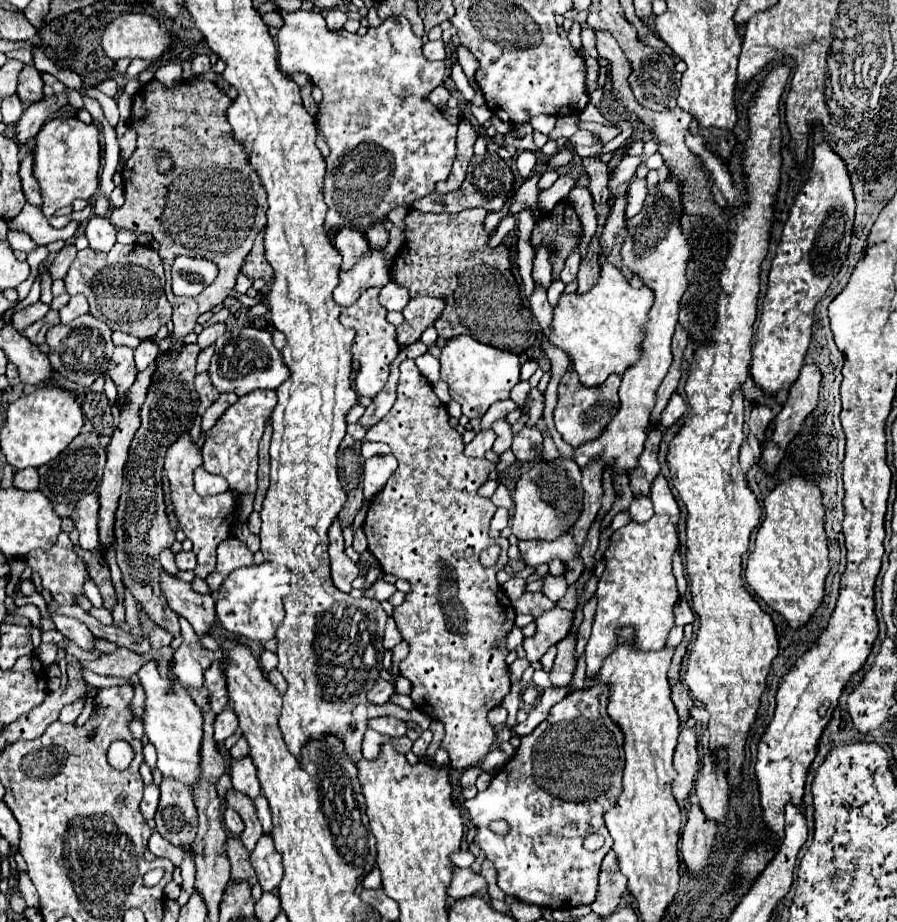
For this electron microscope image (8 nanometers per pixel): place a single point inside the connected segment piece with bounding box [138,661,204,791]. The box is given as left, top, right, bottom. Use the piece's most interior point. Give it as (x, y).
(172, 722)

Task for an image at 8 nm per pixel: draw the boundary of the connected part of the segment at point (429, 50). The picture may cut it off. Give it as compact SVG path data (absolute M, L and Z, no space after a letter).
M428 41L424 45L426 59L446 59L446 45L444 41Z

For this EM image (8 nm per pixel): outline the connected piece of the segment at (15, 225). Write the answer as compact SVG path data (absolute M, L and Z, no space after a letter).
M26 203L24 209L22 209L22 213L16 219L8 221L8 227L10 229L20 229L20 231L28 233L38 245L46 245L46 243L52 243L52 241L58 241L58 239L70 241L76 235L80 223L72 219L66 227L56 229L56 227L52 227L48 223L42 207Z

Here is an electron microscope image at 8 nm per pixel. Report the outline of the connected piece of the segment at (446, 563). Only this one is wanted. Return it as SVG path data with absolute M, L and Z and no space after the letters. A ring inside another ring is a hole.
M414 360L402 361L399 370L394 405L386 419L366 431L366 441L382 441L390 445L392 455L398 459L398 469L390 475L384 489L370 501L364 533L368 537L368 551L380 561L382 571L410 583L406 601L400 607L394 607L392 613L404 641L410 643L410 655L400 663L400 673L412 683L410 697L414 707L430 719L444 723L446 737L440 747L448 751L450 769L466 771L468 767L478 765L494 745L496 727L486 715L502 703L512 685L510 665L506 663L506 637L514 627L516 613L496 579L496 573L508 565L510 543L490 539L488 527L496 505L478 495L478 489L488 481L494 463L464 457L462 435L450 427L446 405L436 397L432 385L418 371ZM496 543L502 547L500 559L492 569L484 569L480 565L480 553Z

